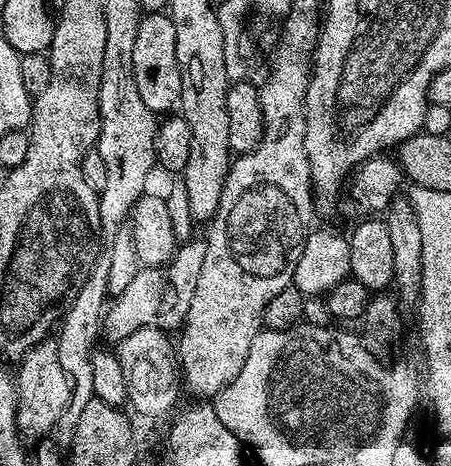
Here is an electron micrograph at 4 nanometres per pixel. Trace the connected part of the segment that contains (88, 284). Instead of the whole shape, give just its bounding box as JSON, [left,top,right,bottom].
[56,257,110,445]

